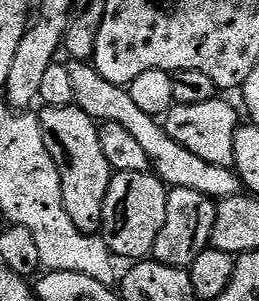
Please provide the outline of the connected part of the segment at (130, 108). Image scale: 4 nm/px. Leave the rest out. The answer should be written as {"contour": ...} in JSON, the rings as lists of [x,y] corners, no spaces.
{"contour":[[[70,60],[68,62],[71,87],[75,91],[73,104],[78,105],[92,121],[98,123],[119,123],[131,139],[139,142],[139,147],[148,155],[151,162],[152,172],[156,173],[166,186],[178,189],[187,187],[187,191],[199,191],[199,195],[212,197],[219,202],[228,197],[238,196],[242,192],[241,180],[237,178],[236,172],[227,167],[215,167],[215,163],[206,163],[199,159],[199,155],[187,151],[183,143],[175,143],[171,135],[167,135],[164,124],[158,118],[147,115],[131,99],[128,88],[115,83],[107,83],[103,75],[90,62]]]}

